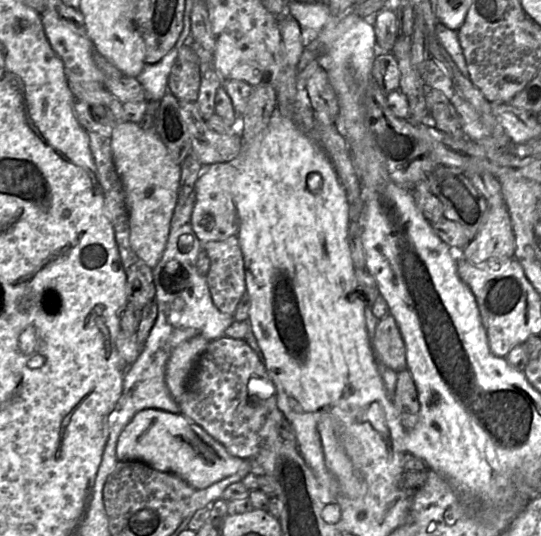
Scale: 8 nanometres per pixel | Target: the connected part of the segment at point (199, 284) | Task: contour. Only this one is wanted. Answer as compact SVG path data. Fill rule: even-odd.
M183 188L181 197L177 197L166 247L160 261L153 268L157 317L139 357L126 370L121 396L109 414L109 435L96 475L93 501L90 505L96 503L97 492L103 493L104 484L119 461L116 456L118 437L135 414L147 408L173 414L181 412L165 381L166 365L173 350L196 336L202 336L208 341L226 336L225 331L235 321L234 316L222 313L214 305L206 276L197 268L198 256L203 251L203 242L198 239L191 226L194 203L194 188Z

